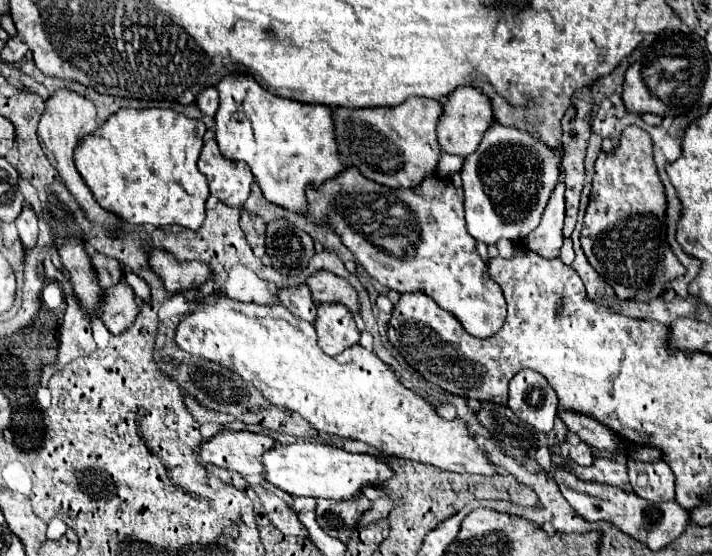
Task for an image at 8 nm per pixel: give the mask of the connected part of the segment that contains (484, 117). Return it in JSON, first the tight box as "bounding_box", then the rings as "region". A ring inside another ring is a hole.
{"bounding_box":[437,86,493,158],"region":[[[459,86],[447,94],[447,100],[441,106],[443,106],[443,112],[437,122],[437,142],[441,146],[441,152],[463,156],[463,158],[473,154],[477,150],[485,130],[493,122],[493,112],[489,108],[487,96],[475,88]]]}

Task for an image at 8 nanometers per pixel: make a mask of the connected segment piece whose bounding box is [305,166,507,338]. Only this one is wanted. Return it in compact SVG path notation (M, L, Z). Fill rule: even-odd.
M347 166L345 170L339 172L339 176L335 176L335 178L331 178L331 180L323 182L321 186L317 186L317 188L311 188L311 186L309 186L309 188L305 190L305 196L307 196L307 218L311 218L311 220L317 222L317 224L321 224L321 220L325 220L325 222L327 222L327 228L333 230L333 232L341 238L341 242L353 252L355 262L361 264L361 266L365 268L365 272L367 272L371 278L375 278L379 284L383 284L383 286L387 286L387 288L391 288L391 290L397 290L397 292L401 292L401 294L403 294L403 292L425 292L427 296L431 296L433 300L437 300L437 304L439 304L441 308L445 308L445 310L449 310L451 314L455 314L455 316L461 320L461 324L465 326L465 330L467 330L469 334L477 336L477 338L489 338L489 336L493 336L493 334L503 326L503 320L505 320L505 314L507 314L507 310L505 310L505 298L503 298L503 294L501 294L501 288L489 278L487 264L481 260L481 256L479 256L477 250L475 250L475 240L469 236L469 232L467 232L467 228L465 228L461 188L455 188L455 186L451 184L451 180L439 180L439 178L423 180L423 182L421 182L419 186L415 186L415 188L395 190L395 192L393 192L391 188L385 188L385 186L381 186L381 184L373 184L373 182L365 180L365 178L357 172L357 168Z

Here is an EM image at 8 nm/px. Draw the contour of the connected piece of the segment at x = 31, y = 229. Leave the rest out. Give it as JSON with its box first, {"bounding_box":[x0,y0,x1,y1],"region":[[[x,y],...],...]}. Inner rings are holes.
{"bounding_box":[15,204,37,248],"region":[[[25,204],[21,210],[21,216],[15,220],[15,226],[19,230],[23,246],[33,248],[37,240],[37,212]]]}

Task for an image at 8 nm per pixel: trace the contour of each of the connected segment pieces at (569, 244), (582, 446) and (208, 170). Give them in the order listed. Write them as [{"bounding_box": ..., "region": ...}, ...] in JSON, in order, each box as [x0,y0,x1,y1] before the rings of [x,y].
[{"bounding_box":[559,238,575,266],"region":[[[564,238],[563,246],[560,249],[559,258],[564,264],[571,266],[575,258],[575,253],[573,250],[573,242],[570,238]]]},{"bounding_box":[567,442,593,466],"region":[[[585,442],[579,444],[569,444],[569,454],[567,454],[575,464],[579,466],[591,466],[593,458],[591,458],[591,448]]]},{"bounding_box":[199,138,253,206],"region":[[[213,138],[203,146],[199,156],[199,170],[207,178],[209,190],[215,198],[229,206],[245,204],[253,184],[253,174],[245,162],[225,160]]]}]

